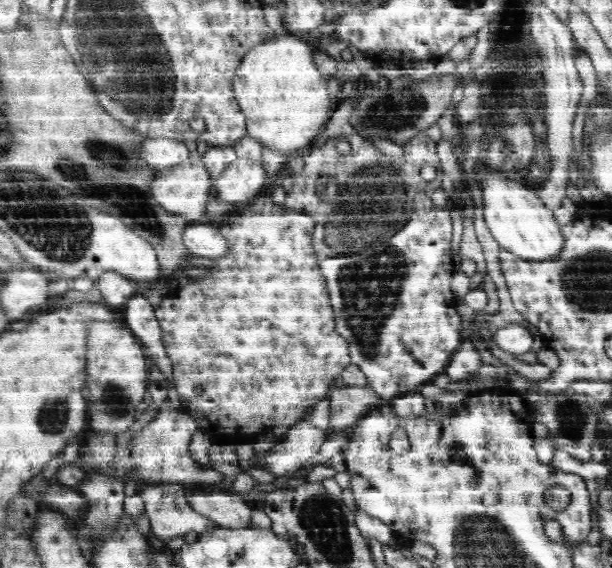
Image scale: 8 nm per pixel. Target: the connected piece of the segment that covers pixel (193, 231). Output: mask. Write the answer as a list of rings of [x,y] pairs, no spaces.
[[[211,224],[187,226],[182,239],[191,256],[219,258],[229,252],[229,245],[223,235]]]

